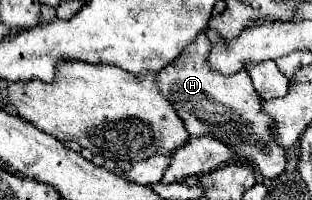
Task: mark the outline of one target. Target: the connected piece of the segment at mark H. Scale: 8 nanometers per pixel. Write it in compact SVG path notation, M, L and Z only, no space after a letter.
M199 33L187 49L173 59L165 69L157 73L157 85L161 93L175 105L191 137L211 135L213 139L229 145L237 161L257 165L259 173L267 179L277 177L285 171L289 155L287 149L277 145L271 131L273 119L263 111L263 101L251 85L247 71L235 75L221 75L209 69L207 55L211 43L205 33Z

